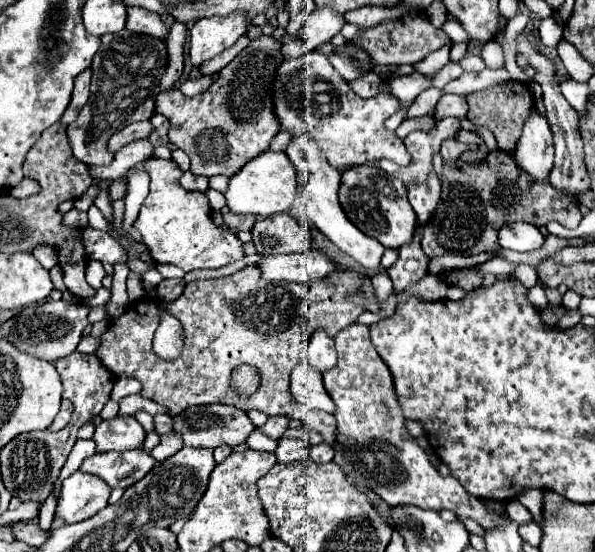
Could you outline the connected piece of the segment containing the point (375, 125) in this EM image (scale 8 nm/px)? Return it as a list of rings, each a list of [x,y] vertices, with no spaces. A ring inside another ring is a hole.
[[[305,53],[297,59],[285,59],[275,73],[275,91],[273,91],[273,109],[275,109],[275,117],[279,119],[281,131],[291,133],[291,137],[297,135],[309,135],[319,149],[323,151],[327,163],[335,169],[341,167],[349,167],[349,165],[363,165],[369,163],[373,159],[391,159],[397,165],[409,165],[409,153],[403,145],[401,139],[395,137],[395,133],[389,133],[385,129],[385,119],[391,117],[395,111],[401,109],[399,99],[395,99],[393,95],[375,95],[371,99],[361,99],[357,97],[351,89],[349,83],[333,69],[333,65],[329,63],[329,59],[319,53]]]

